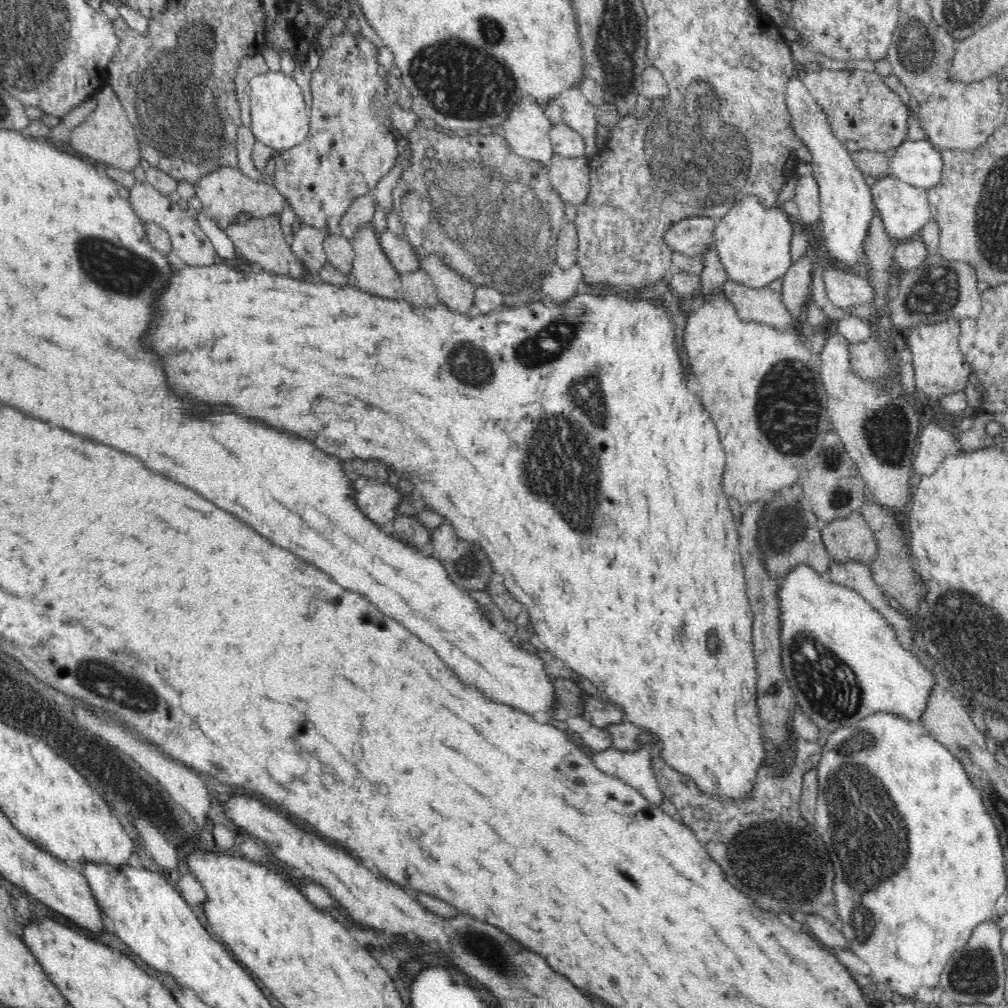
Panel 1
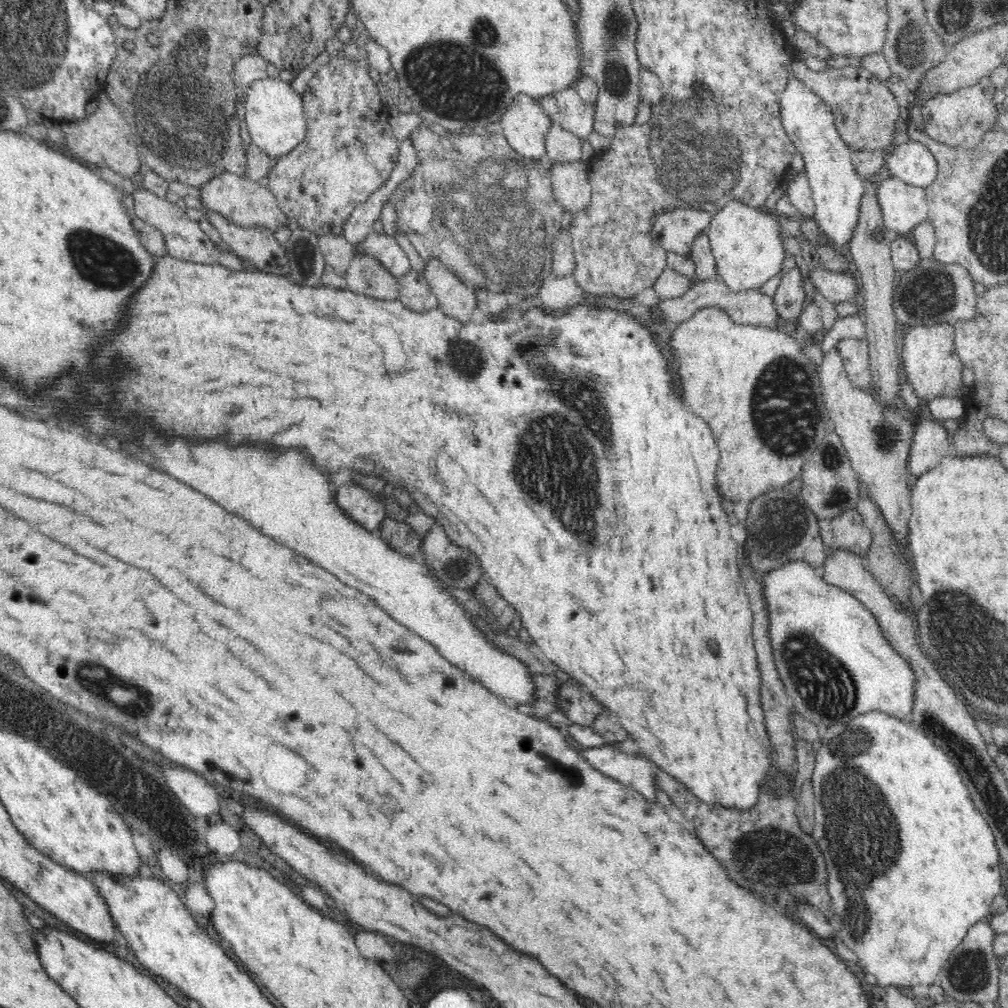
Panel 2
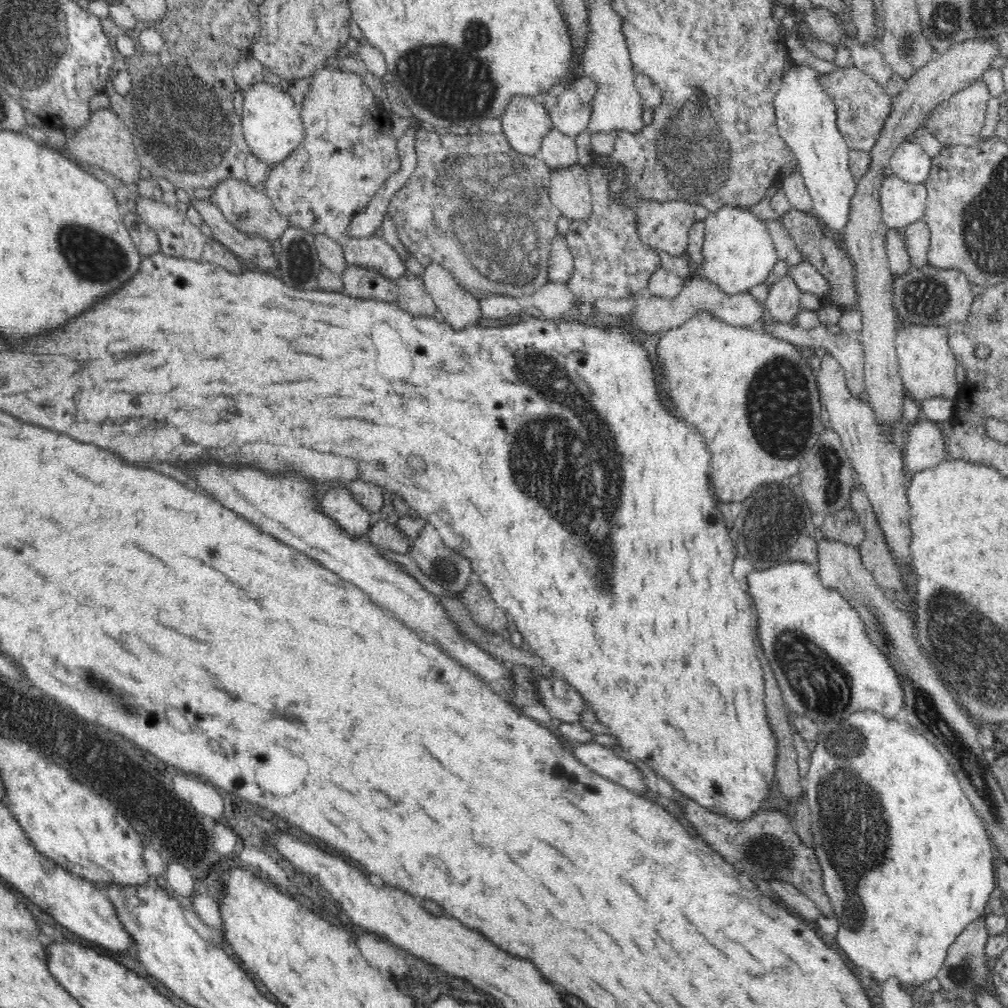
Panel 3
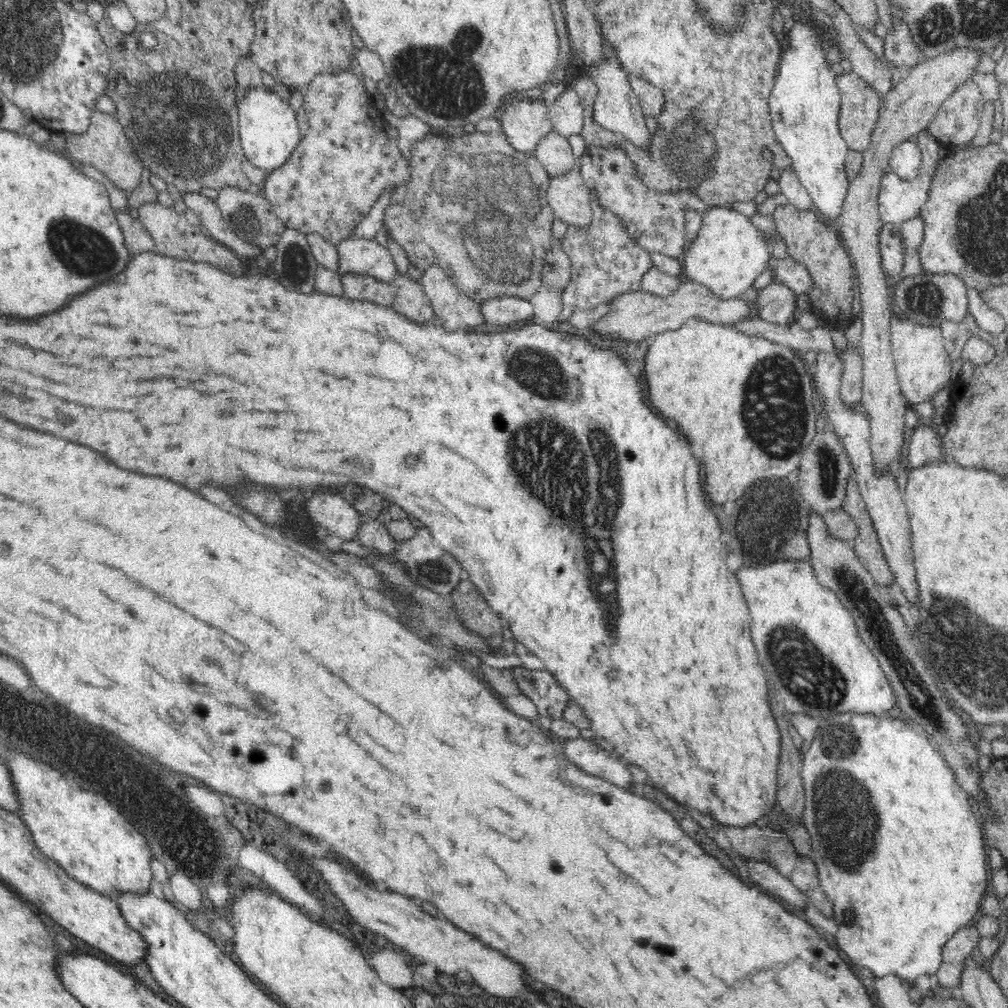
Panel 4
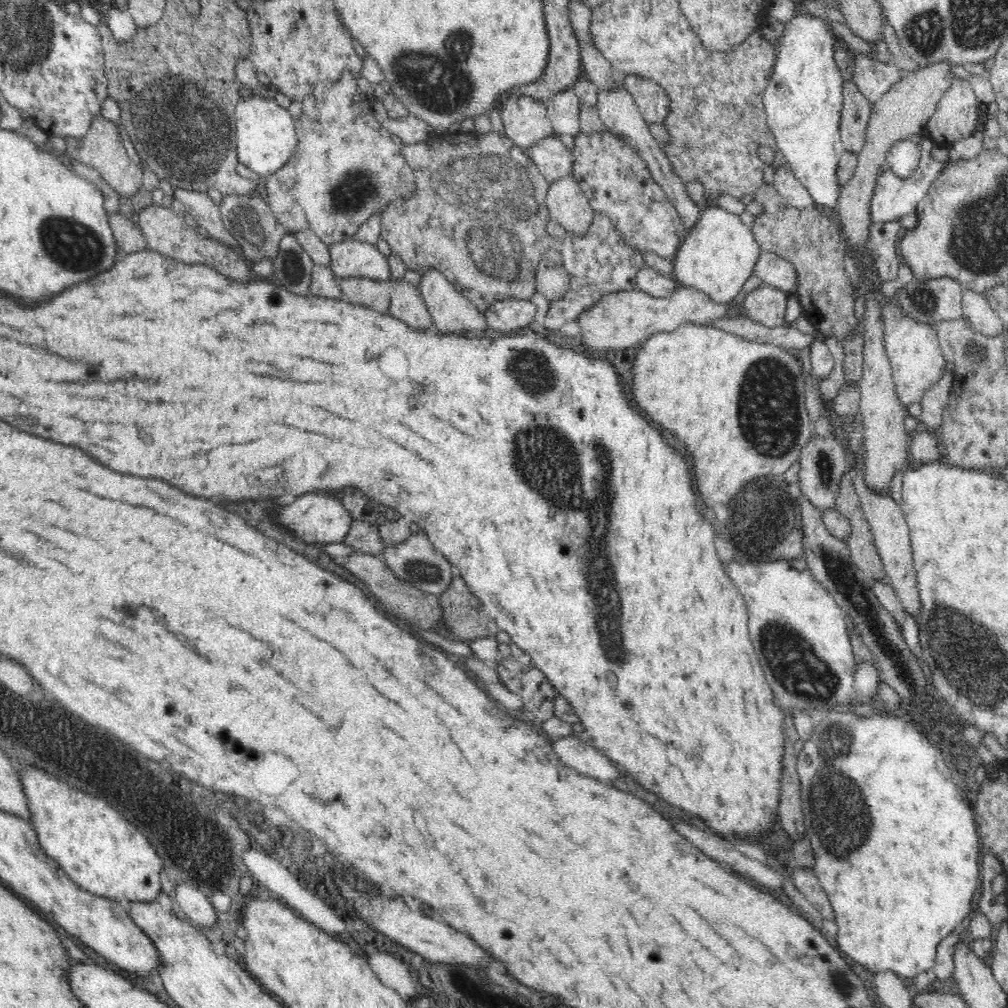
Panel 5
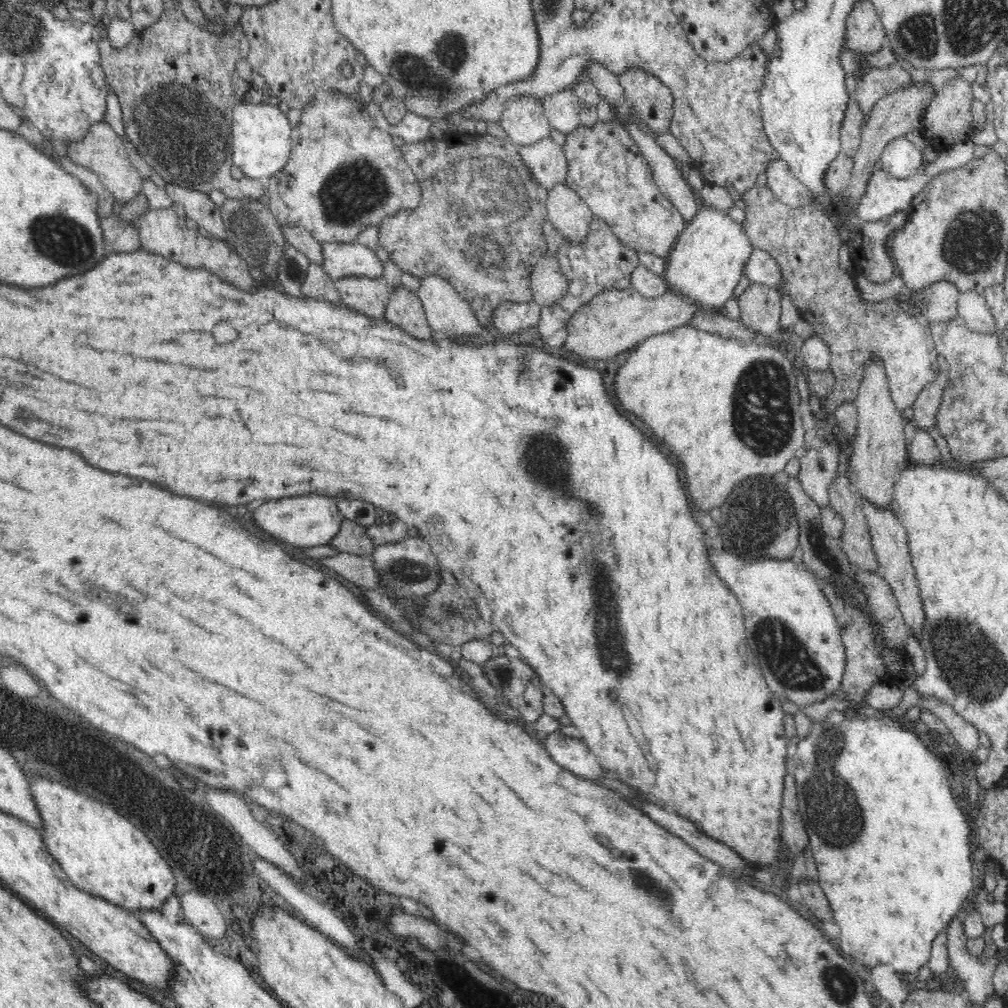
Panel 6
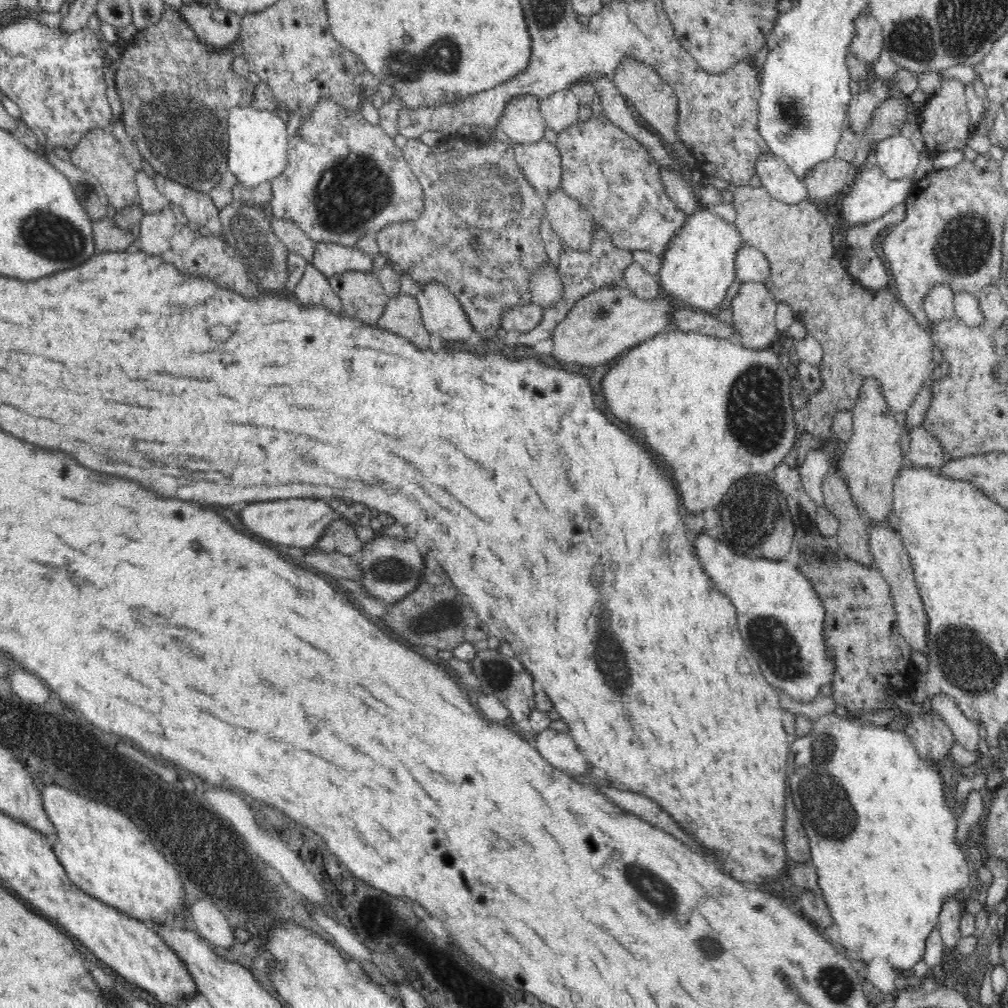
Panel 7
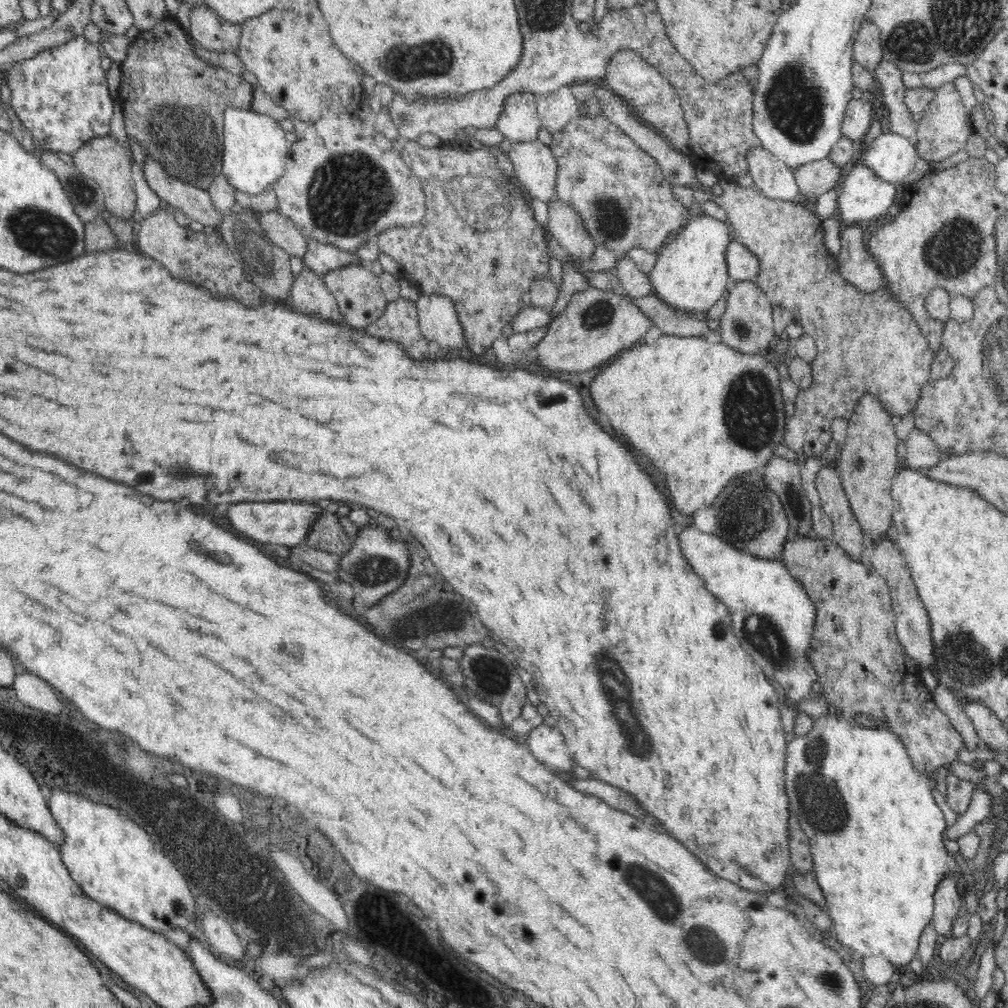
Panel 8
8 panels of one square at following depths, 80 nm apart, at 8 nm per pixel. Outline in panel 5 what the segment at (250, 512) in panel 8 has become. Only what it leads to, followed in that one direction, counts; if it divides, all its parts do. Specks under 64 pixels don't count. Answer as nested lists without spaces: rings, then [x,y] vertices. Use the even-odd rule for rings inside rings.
[[[304,494],[287,505],[277,507],[277,520],[282,527],[287,528],[295,537],[305,543],[341,543],[350,530],[353,516],[342,506],[342,501],[336,496],[318,496]]]

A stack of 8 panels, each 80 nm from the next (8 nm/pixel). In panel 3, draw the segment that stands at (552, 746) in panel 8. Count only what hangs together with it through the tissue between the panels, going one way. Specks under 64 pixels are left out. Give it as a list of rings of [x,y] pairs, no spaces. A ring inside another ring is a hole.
[[[593,741],[574,743],[571,750],[576,759],[596,774],[642,795],[648,790],[640,768],[616,755],[612,749]]]

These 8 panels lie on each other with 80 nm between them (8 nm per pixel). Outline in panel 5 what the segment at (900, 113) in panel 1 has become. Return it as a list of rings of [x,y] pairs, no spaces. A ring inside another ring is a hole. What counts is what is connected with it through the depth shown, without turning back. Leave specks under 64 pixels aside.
[[[852,79],[843,82],[843,97],[839,133],[845,151],[858,155],[866,143],[866,128],[872,114],[873,103],[864,97]]]

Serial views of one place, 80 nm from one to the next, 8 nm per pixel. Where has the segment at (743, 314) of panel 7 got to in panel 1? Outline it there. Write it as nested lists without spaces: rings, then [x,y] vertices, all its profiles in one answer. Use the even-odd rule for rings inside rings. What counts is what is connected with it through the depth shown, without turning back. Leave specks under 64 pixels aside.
[[[803,255],[799,260],[794,261],[788,272],[782,278],[782,303],[786,305],[786,310],[800,319],[803,315],[804,307],[810,301],[812,284],[812,262],[807,255]]]

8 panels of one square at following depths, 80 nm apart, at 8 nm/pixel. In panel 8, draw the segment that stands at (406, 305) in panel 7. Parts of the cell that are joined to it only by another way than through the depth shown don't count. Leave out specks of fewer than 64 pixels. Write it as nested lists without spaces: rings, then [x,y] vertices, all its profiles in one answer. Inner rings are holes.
[[[399,297],[388,302],[385,311],[368,329],[380,340],[390,340],[400,344],[413,360],[420,362],[429,356],[429,341],[419,327],[415,302]]]

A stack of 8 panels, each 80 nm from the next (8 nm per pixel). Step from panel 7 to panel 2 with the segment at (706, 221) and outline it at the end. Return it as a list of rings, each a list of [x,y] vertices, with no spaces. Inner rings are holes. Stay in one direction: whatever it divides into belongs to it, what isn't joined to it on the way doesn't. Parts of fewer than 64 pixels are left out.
[[[732,201],[730,204],[725,204],[720,212],[712,215],[712,220],[710,220],[706,230],[712,255],[716,259],[717,278],[722,279],[728,285],[728,288],[734,292],[759,289],[762,284],[768,282],[770,278],[776,276],[782,270],[782,263],[787,257],[784,253],[784,240],[780,230],[780,223],[776,221],[774,215],[770,215],[763,208],[746,205],[742,201]]]

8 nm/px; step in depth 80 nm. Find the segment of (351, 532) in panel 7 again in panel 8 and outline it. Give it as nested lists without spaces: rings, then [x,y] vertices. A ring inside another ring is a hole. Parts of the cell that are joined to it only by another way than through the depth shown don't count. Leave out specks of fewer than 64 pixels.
[[[328,511],[320,512],[320,516],[316,516],[305,542],[311,547],[337,555],[348,552],[352,546],[352,540],[344,532],[336,514]]]

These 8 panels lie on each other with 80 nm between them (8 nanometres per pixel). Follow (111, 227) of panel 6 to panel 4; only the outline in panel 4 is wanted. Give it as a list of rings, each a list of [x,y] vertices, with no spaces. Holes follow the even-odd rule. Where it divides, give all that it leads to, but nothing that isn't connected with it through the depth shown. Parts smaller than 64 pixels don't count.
[[[121,211],[116,213],[116,219],[124,233],[124,243],[132,254],[155,250],[154,239],[138,216],[128,211]]]

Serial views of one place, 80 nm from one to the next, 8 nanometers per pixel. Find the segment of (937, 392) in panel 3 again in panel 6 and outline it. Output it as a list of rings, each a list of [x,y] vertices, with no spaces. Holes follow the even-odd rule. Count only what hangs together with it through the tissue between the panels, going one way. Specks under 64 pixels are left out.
[[[759,186],[748,188],[746,192],[742,195],[742,200],[745,202],[745,221],[743,222],[742,229],[744,229],[744,233],[748,235],[748,239],[750,239],[750,243],[754,249],[762,249],[766,252],[770,253],[776,261],[778,261],[778,265],[780,265],[780,269],[782,269],[782,284],[778,286],[778,291],[780,291],[781,296],[784,294],[790,296],[789,300],[793,302],[793,304],[797,307],[799,311],[800,317],[802,319],[806,319],[811,325],[812,330],[814,331],[814,335],[818,336],[824,343],[828,345],[828,349],[831,351],[831,366],[829,370],[833,372],[836,377],[836,384],[831,395],[828,395],[826,398],[820,397],[820,401],[822,402],[822,417],[828,418],[830,414],[835,414],[836,408],[840,406],[843,402],[852,402],[857,398],[857,394],[859,391],[859,385],[861,384],[861,379],[863,378],[864,366],[868,360],[872,360],[872,358],[879,358],[882,363],[884,363],[884,367],[888,376],[889,386],[890,386],[890,395],[892,395],[893,404],[895,408],[900,412],[904,411],[906,408],[912,407],[916,398],[918,398],[918,394],[924,390],[925,387],[929,383],[932,383],[939,374],[938,367],[938,353],[935,348],[935,343],[933,342],[932,333],[930,332],[930,327],[924,326],[924,324],[920,324],[914,319],[914,315],[911,314],[908,309],[904,306],[901,299],[892,298],[886,299],[885,301],[879,301],[877,303],[864,303],[862,299],[859,297],[859,290],[855,285],[855,277],[850,274],[840,265],[840,260],[838,259],[838,250],[842,248],[842,244],[844,243],[840,239],[840,234],[836,229],[836,226],[832,223],[832,220],[828,217],[827,213],[822,213],[822,211],[818,210],[814,203],[806,203],[800,207],[791,207],[790,205],[785,205],[776,195],[772,194],[772,189],[768,186]]]

